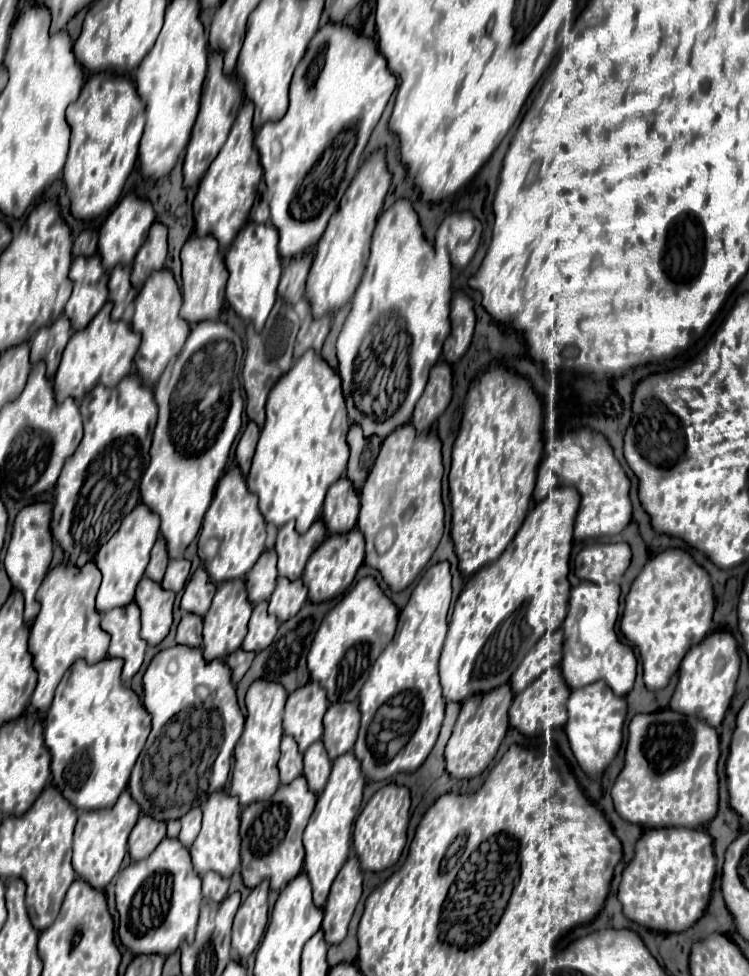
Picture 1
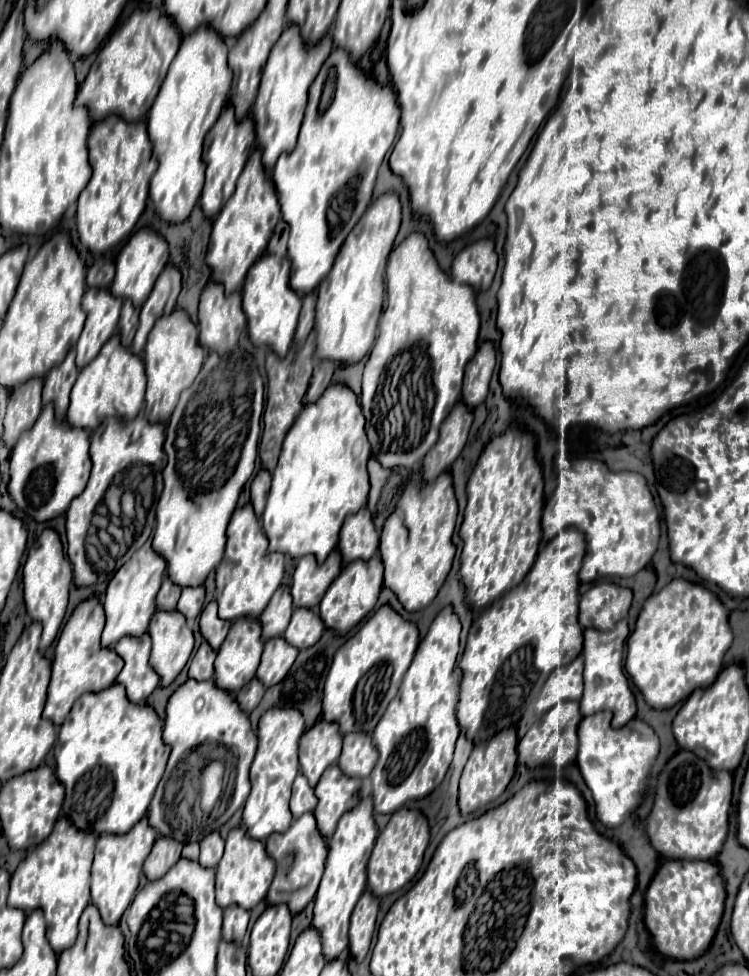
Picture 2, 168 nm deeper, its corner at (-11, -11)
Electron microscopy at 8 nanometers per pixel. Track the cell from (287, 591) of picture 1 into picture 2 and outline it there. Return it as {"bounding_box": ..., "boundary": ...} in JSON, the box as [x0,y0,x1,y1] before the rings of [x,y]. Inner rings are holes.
{"bounding_box":[284,607,324,649],"boundary":[[[296,607],[284,631],[284,639],[296,649],[306,649],[320,639],[322,631],[324,631],[324,623],[314,609]]]}

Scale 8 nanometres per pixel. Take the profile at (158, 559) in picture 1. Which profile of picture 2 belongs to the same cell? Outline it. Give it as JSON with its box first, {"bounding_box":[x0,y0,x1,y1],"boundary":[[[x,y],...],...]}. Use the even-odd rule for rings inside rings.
{"bounding_box":[156,575,180,611],"boundary":[[[166,575],[162,579],[162,587],[156,597],[156,607],[164,609],[164,611],[172,611],[172,609],[176,609],[178,597],[180,597],[180,587],[174,587],[174,583],[170,583],[170,579]]]}

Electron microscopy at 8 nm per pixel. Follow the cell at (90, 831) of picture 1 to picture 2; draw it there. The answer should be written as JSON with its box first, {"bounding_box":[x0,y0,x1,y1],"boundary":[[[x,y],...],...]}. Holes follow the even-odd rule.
{"bounding_box":[92,817,158,925],"boundary":[[[142,817],[128,833],[122,835],[100,835],[96,841],[96,853],[92,861],[92,903],[100,909],[102,921],[106,925],[118,925],[124,909],[132,903],[138,879],[142,873],[142,863],[148,857],[158,833],[150,827],[148,819]]]}

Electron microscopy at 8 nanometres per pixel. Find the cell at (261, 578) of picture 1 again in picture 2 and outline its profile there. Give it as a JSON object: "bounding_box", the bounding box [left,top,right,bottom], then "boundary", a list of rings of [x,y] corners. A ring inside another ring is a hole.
{"bounding_box":[258,585,294,641],"boundary":[[[280,585],[258,619],[262,625],[262,639],[266,641],[270,637],[280,637],[282,631],[286,631],[286,623],[290,623],[292,611],[294,605],[290,589],[286,585]]]}

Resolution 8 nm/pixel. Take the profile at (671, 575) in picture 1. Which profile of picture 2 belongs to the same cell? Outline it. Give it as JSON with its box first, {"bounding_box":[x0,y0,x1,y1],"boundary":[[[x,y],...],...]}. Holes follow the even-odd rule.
{"bounding_box":[626,579,730,709],"boundary":[[[672,579],[662,591],[650,595],[640,611],[636,629],[626,643],[626,671],[644,693],[648,705],[666,709],[716,679],[730,643],[728,611],[720,599],[696,583]]]}

